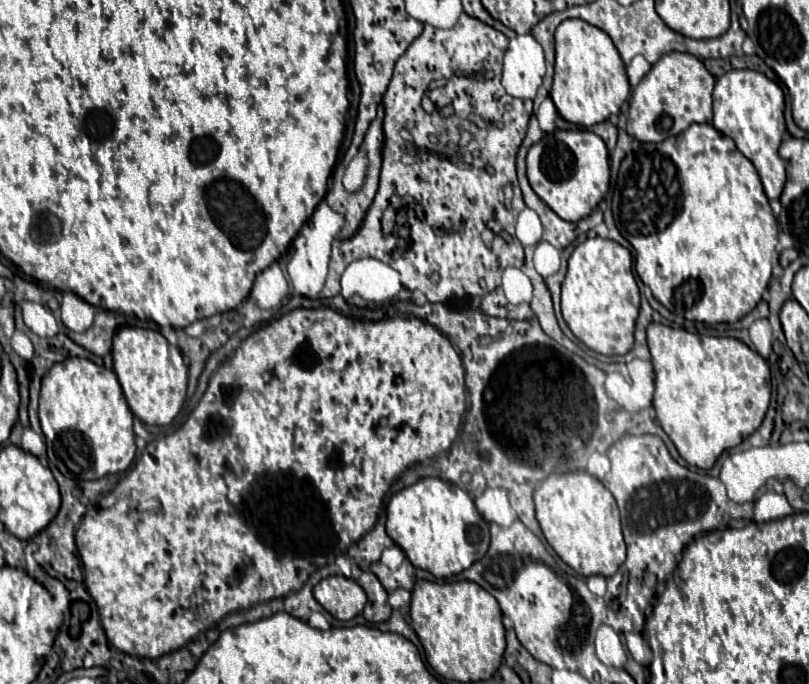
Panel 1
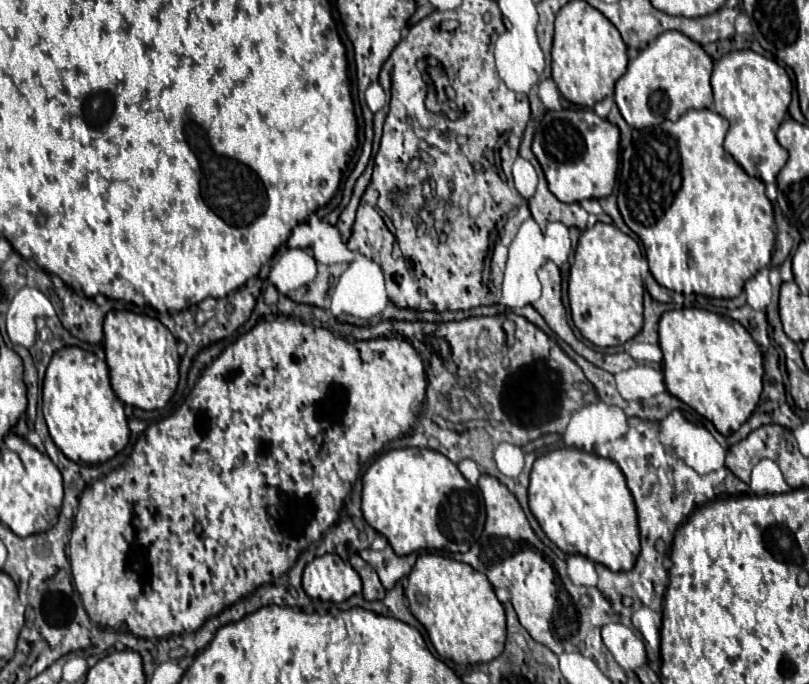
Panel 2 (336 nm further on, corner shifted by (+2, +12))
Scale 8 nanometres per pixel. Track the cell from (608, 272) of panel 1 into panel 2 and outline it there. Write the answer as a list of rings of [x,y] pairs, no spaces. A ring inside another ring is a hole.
[[[597,222],[595,226],[587,228],[579,236],[579,244],[575,250],[575,260],[571,264],[569,272],[569,308],[571,308],[571,318],[577,326],[577,330],[595,346],[607,348],[607,346],[619,346],[631,340],[643,326],[643,280],[639,272],[641,264],[641,248],[639,244],[623,234],[617,226],[613,224],[603,224]]]

